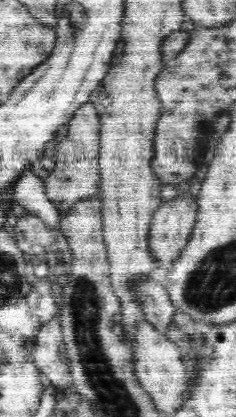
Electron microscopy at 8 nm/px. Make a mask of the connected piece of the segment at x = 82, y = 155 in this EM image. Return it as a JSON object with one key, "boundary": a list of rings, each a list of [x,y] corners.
{"boundary":[[[89,102],[80,107],[76,115],[68,123],[69,129],[66,138],[57,145],[52,145],[53,158],[56,166],[53,173],[44,179],[44,191],[55,210],[62,218],[72,214],[73,206],[86,196],[100,194],[100,117]]]}

